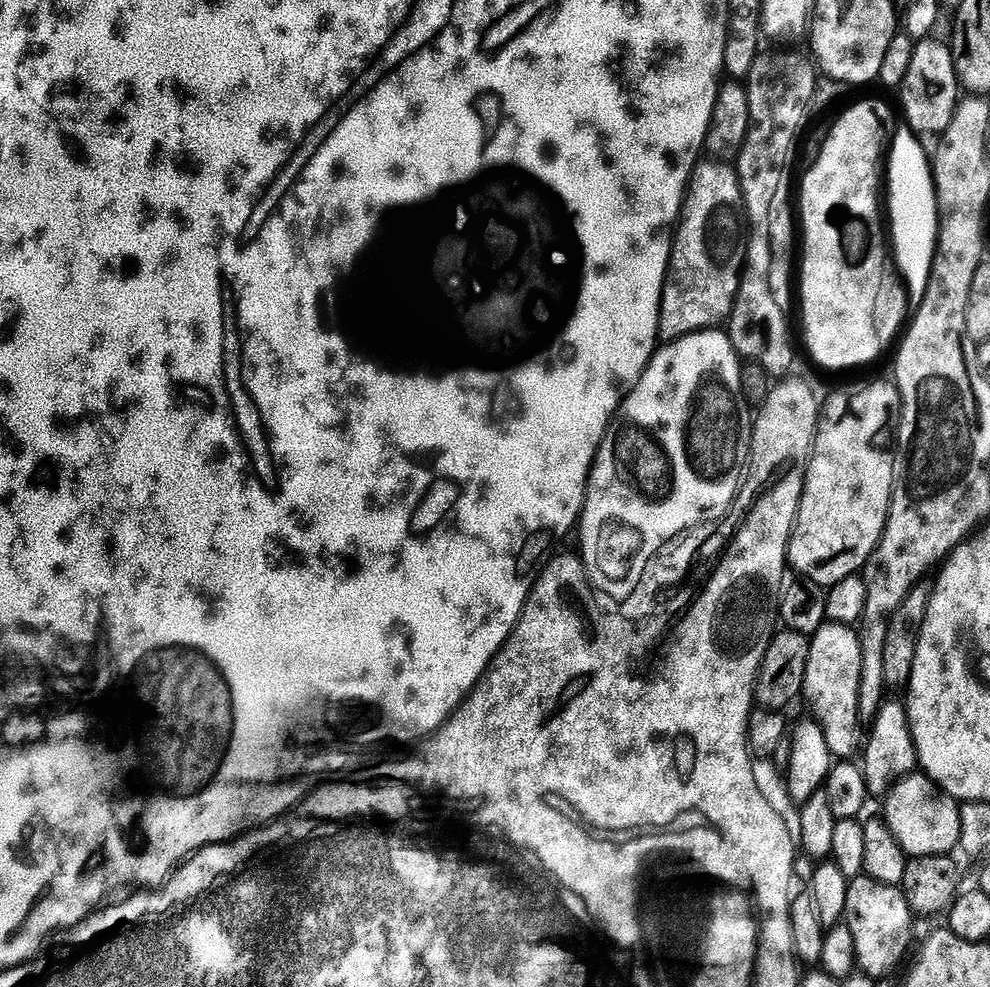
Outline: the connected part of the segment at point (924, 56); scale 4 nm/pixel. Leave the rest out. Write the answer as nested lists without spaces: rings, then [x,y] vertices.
[[[937,38],[921,40],[915,45],[913,58],[906,70],[903,84],[898,88],[900,104],[904,107],[907,127],[917,134],[936,132],[943,134],[950,126],[958,101],[962,96],[960,79],[956,77],[956,67],[952,49]]]

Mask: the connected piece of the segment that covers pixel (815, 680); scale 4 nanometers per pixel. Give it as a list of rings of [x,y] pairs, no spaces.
[[[826,622],[817,630],[810,638],[812,645],[810,646],[810,662],[806,662],[806,678],[804,679],[804,690],[802,693],[803,703],[808,703],[812,707],[811,715],[814,717],[816,723],[822,726],[822,730],[826,734],[826,746],[830,746],[833,757],[836,758],[852,758],[858,752],[858,744],[856,748],[856,724],[858,725],[858,713],[856,707],[858,706],[858,694],[860,693],[860,679],[862,678],[862,646],[860,645],[860,633],[855,627],[846,624],[833,624]]]

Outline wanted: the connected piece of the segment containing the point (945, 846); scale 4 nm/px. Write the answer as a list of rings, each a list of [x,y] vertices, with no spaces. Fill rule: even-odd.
[[[915,772],[898,780],[889,789],[884,802],[884,821],[909,857],[949,855],[959,847],[959,801],[947,793],[942,793],[924,773]]]

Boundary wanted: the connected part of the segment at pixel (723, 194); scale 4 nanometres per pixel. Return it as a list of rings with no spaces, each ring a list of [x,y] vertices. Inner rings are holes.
[[[708,158],[704,161],[697,163],[696,167],[692,170],[692,178],[688,181],[686,189],[686,195],[684,198],[684,206],[680,210],[680,218],[674,228],[674,235],[672,241],[672,255],[668,258],[668,277],[664,280],[664,293],[660,299],[660,335],[659,339],[664,342],[671,342],[674,340],[681,340],[683,336],[689,336],[695,332],[706,332],[715,329],[717,326],[723,325],[727,321],[728,317],[732,315],[732,307],[730,302],[736,301],[736,296],[730,290],[730,286],[724,286],[724,278],[720,274],[720,264],[745,264],[746,257],[748,255],[749,246],[749,220],[745,213],[744,195],[740,189],[740,177],[736,175],[735,167],[731,163],[725,162],[720,158]],[[714,206],[720,206],[720,234],[704,234],[704,220],[708,216],[708,212],[714,208]],[[704,240],[710,240],[710,242],[720,242],[720,246],[712,246],[712,250],[708,250],[708,244],[704,244]]]

